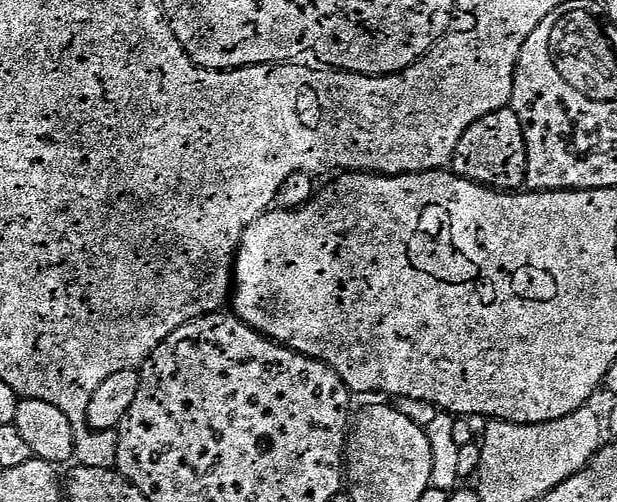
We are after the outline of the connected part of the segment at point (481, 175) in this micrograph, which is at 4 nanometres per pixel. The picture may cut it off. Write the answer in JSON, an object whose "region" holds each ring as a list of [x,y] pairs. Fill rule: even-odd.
{"region":[[[509,107],[498,109],[473,123],[461,143],[457,143],[455,158],[450,168],[458,177],[486,185],[488,189],[500,191],[519,191],[524,188],[527,179],[527,148],[525,135],[521,131],[521,119]]]}

